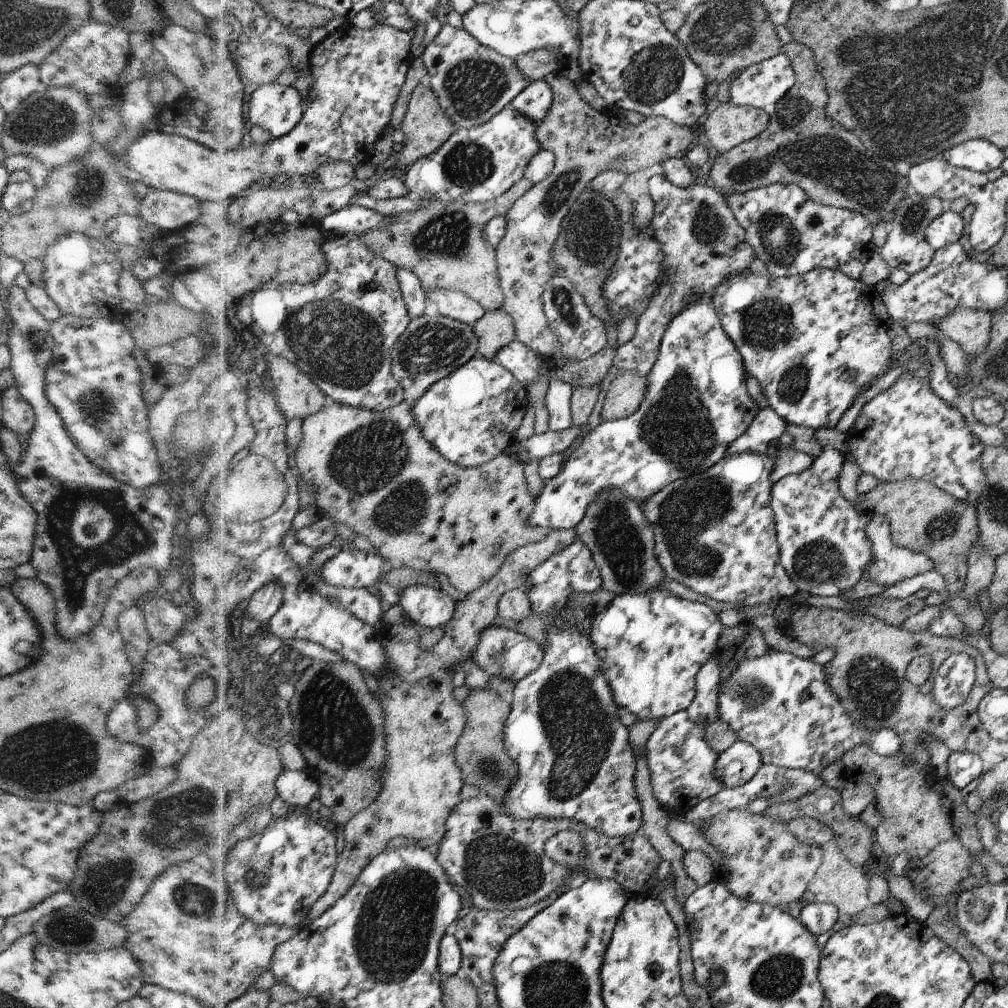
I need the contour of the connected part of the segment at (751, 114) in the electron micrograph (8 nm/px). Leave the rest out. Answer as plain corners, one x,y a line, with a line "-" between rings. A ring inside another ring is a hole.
721,103
704,124
704,132
718,154
734,149
763,133
771,116
764,110
748,106

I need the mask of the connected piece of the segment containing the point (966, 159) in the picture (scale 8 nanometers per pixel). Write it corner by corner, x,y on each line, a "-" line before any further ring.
972,139
953,146
940,155
952,166
964,167
981,173
1001,166
1005,159
1004,152
986,139

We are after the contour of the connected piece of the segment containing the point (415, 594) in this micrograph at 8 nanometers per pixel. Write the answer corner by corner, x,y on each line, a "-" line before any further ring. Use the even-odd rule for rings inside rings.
416,583
406,587
402,596
400,603
405,612
424,627
446,628
458,612
458,602
440,587

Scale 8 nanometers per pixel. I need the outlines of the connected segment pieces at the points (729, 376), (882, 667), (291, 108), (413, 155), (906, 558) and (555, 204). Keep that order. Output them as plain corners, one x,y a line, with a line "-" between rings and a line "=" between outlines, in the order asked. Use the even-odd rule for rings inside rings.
710,295
691,301
664,333
662,348
654,368
647,374
647,389
638,410
623,419
604,421
588,433
572,453
561,471
544,486
536,499
531,524
549,529
574,529
596,497
612,489
624,491
641,504
650,500
666,485
693,474
700,474
727,456
736,442
759,416
761,408
754,404
747,389
747,369
735,343
723,329
722,319
=
798,603
791,606
791,613
787,621
779,622
785,634
794,639
804,642
813,649
813,652
820,652
824,648
833,648
834,658
824,665
827,682
834,694
840,698
842,706
850,712
850,716
856,723
863,725
866,729
881,729
886,727
892,729
903,741
902,752
884,758
873,752
870,745
856,745
855,748
843,754
841,758
845,770
850,770
850,776
856,776
858,780
866,780
878,790
877,801
880,805
881,816
884,823
879,824
874,830
874,838
878,841
880,848
885,854
894,860
898,854
906,852
908,861
919,861
932,852
941,842
950,840
954,835
951,818
942,810
942,803
938,800
937,793
933,790
936,778
932,775
930,755
921,742
921,738
930,733
943,741
954,753
971,752
979,753
986,749
992,738
982,726
979,719
978,708
981,700
994,688
988,680
987,666
979,650
969,645
963,637
940,637
938,633
912,632
904,630
904,627
897,627
885,623
882,619
872,615
853,615
848,611
829,609
827,607
805,608
-
954,653
966,653
975,664
976,680
974,686
962,704
943,710
933,699
933,680
937,670
942,663
-
930,655
932,672
926,682
921,685
912,683
907,677
907,668
916,657
=
274,81
250,91
250,126
260,125
274,138
290,134
303,121
305,114
304,96
296,86
=
427,81
420,83
413,94
412,102
409,106
409,113
402,126
405,133
404,149
401,151
398,166
404,167
407,164
412,164
422,160
422,158
435,153
446,144
454,133
457,131
454,128
455,122
453,118
444,110
440,102
439,94
428,84
=
873,514
870,525
867,526
867,535
871,539
875,557
871,565
868,565
864,578
889,587
935,569
934,561
928,555
894,544
891,537
891,522
886,515
=
557,71
546,74
542,80
551,86
554,99
546,118
535,128
534,139
542,144
542,149
554,154
555,165
544,180
535,183
523,197
515,202
514,208
507,212
509,225
506,236
495,246
495,250
498,252
499,281
504,295
502,307
514,320
516,340
531,347
542,358
550,360
566,359
566,357
561,352
561,342
547,325
541,294
548,280
556,275
552,248
559,238
563,221
570,215
571,206
601,172
614,170
629,175
636,170
665,163
671,158
682,159
686,156
688,146
692,142
692,130
690,127
681,127
664,117
648,116
637,125
621,120
616,121
590,107
580,97
573,82
569,81
569,78
560,76

